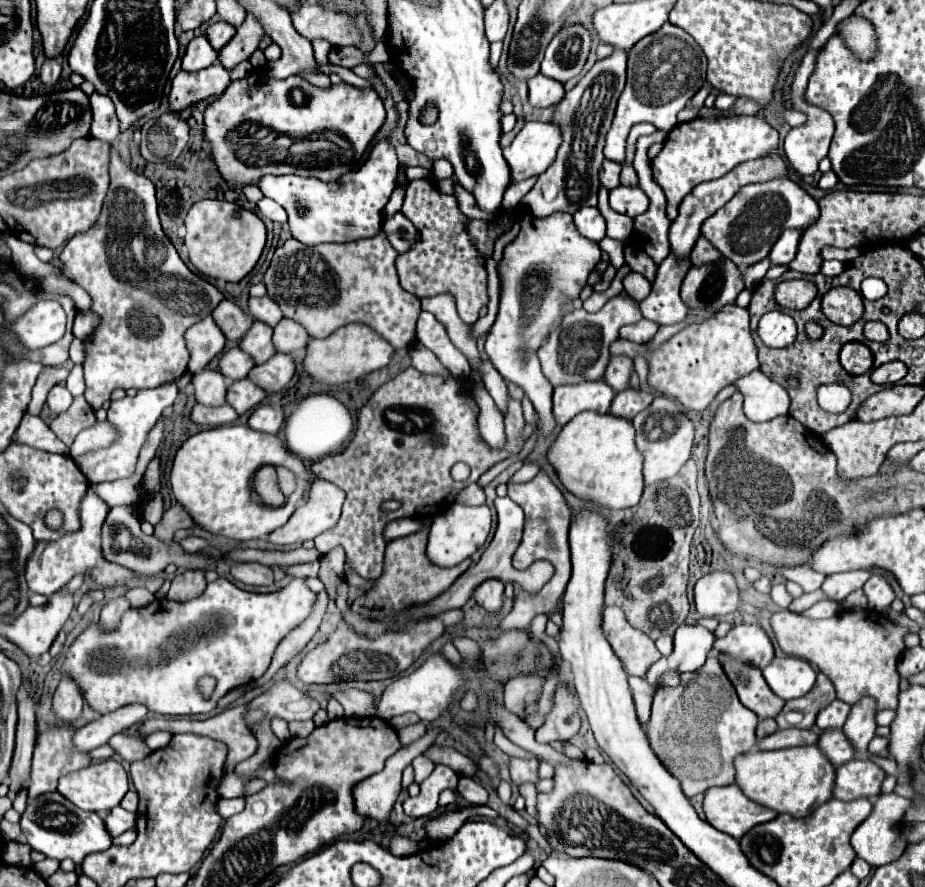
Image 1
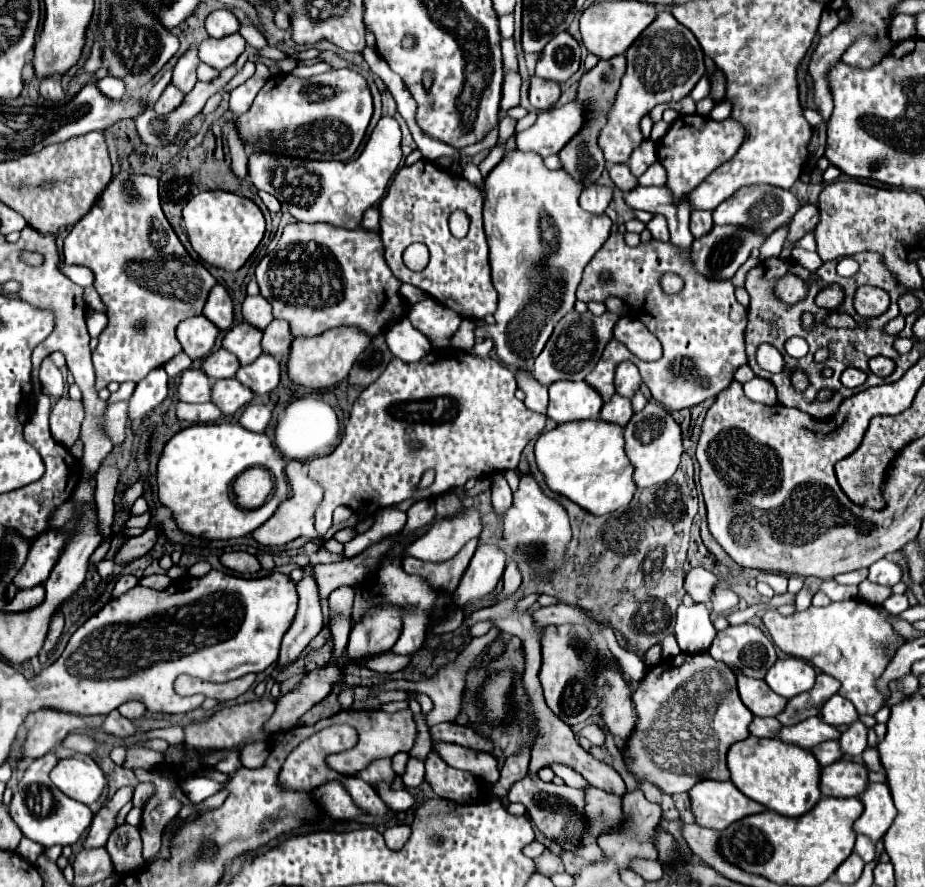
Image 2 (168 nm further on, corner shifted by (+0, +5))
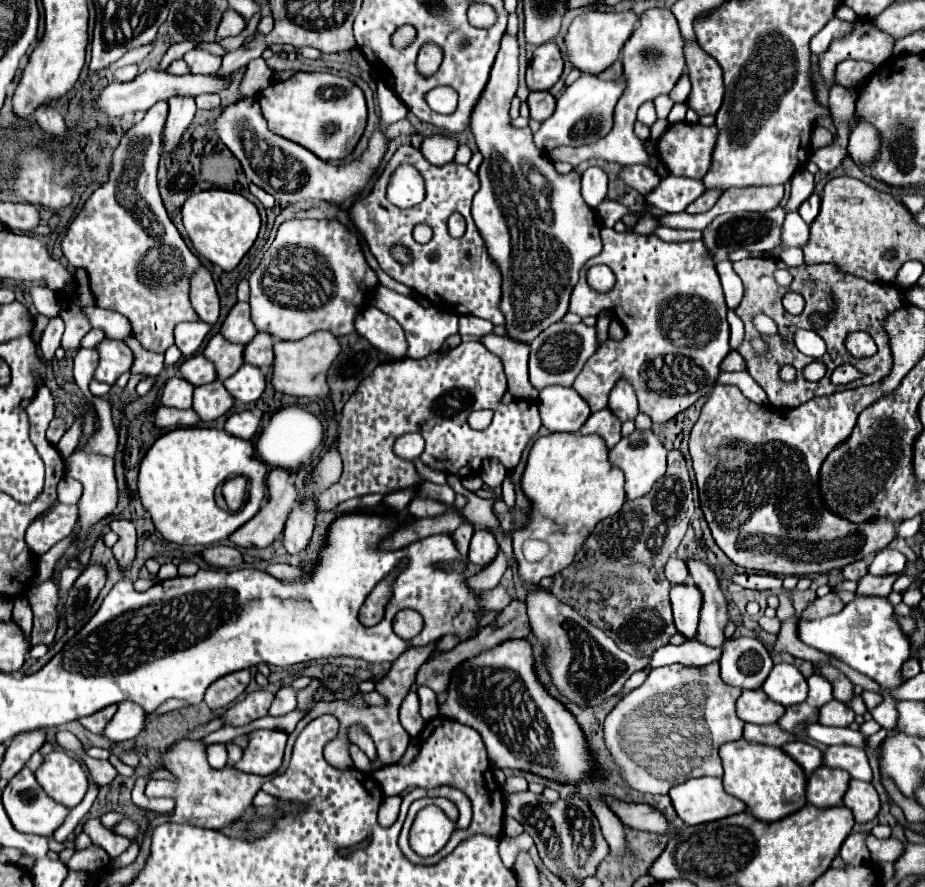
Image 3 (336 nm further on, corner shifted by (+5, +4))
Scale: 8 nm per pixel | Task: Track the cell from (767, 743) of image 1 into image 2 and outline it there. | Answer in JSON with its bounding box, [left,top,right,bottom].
[779,717,839,749]

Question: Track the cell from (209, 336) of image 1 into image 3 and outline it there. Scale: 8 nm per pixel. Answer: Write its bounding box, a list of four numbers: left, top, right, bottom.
[174,322,210,358]

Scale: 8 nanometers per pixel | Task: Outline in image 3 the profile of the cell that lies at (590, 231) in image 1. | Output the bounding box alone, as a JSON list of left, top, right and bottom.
[582,166,608,208]

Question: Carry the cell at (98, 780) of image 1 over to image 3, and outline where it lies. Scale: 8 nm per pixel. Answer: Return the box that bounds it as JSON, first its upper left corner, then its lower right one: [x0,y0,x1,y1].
[34,750,88,808]

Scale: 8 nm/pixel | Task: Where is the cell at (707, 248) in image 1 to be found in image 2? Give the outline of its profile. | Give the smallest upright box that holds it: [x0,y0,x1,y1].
[691,211,713,239]

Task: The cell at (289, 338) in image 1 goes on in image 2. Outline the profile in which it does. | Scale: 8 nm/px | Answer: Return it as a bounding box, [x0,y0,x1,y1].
[263,319,293,357]

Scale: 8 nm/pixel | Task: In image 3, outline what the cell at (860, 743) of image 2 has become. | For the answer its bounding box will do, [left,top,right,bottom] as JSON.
[822,746,872,782]

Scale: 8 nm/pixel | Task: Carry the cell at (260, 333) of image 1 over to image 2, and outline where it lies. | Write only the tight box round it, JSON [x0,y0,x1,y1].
[223,323,263,365]

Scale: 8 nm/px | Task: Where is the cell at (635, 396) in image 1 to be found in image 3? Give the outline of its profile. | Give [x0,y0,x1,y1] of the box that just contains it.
[580,408,622,450]

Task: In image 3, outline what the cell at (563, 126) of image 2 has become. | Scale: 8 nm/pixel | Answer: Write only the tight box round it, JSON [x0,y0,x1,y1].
[534,74,626,152]

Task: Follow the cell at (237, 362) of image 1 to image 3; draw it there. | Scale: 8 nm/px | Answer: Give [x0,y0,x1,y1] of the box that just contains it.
[180,354,216,386]

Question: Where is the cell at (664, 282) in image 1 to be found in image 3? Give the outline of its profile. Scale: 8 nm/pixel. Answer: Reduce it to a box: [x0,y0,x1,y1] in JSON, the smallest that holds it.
[646,176,706,212]

